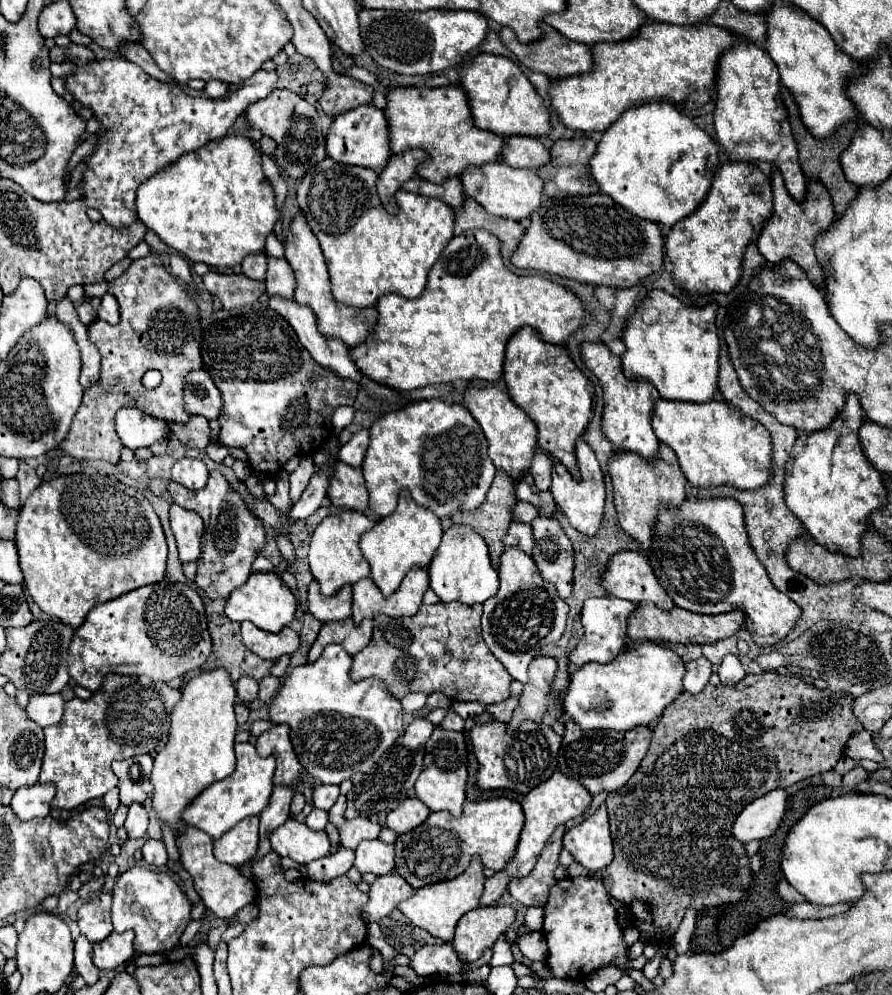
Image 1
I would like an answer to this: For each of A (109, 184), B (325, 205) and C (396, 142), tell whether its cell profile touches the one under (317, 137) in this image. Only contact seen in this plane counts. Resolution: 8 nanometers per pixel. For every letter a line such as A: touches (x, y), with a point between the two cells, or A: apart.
A: touches (259, 98)
B: touches (310, 167)
C: apart

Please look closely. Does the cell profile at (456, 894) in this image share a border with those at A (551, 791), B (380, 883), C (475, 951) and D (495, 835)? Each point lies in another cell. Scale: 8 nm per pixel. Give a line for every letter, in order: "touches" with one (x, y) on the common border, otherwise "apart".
A: touches (482, 890)
B: touches (405, 898)
C: touches (460, 919)
D: touches (455, 876)

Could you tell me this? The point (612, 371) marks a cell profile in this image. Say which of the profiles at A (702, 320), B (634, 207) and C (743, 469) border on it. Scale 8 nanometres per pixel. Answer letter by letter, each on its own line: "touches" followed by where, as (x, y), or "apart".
A: touches (639, 379)
B: apart
C: touches (650, 421)

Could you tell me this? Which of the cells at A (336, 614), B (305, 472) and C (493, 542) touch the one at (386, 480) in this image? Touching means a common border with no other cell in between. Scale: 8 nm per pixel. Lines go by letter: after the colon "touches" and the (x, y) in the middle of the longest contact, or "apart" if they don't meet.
A: apart
B: apart
C: touches (481, 502)

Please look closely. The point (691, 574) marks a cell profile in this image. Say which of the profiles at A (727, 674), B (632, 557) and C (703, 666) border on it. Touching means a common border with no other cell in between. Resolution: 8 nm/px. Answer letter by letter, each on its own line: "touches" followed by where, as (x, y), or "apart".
A: apart
B: touches (658, 581)
C: apart

